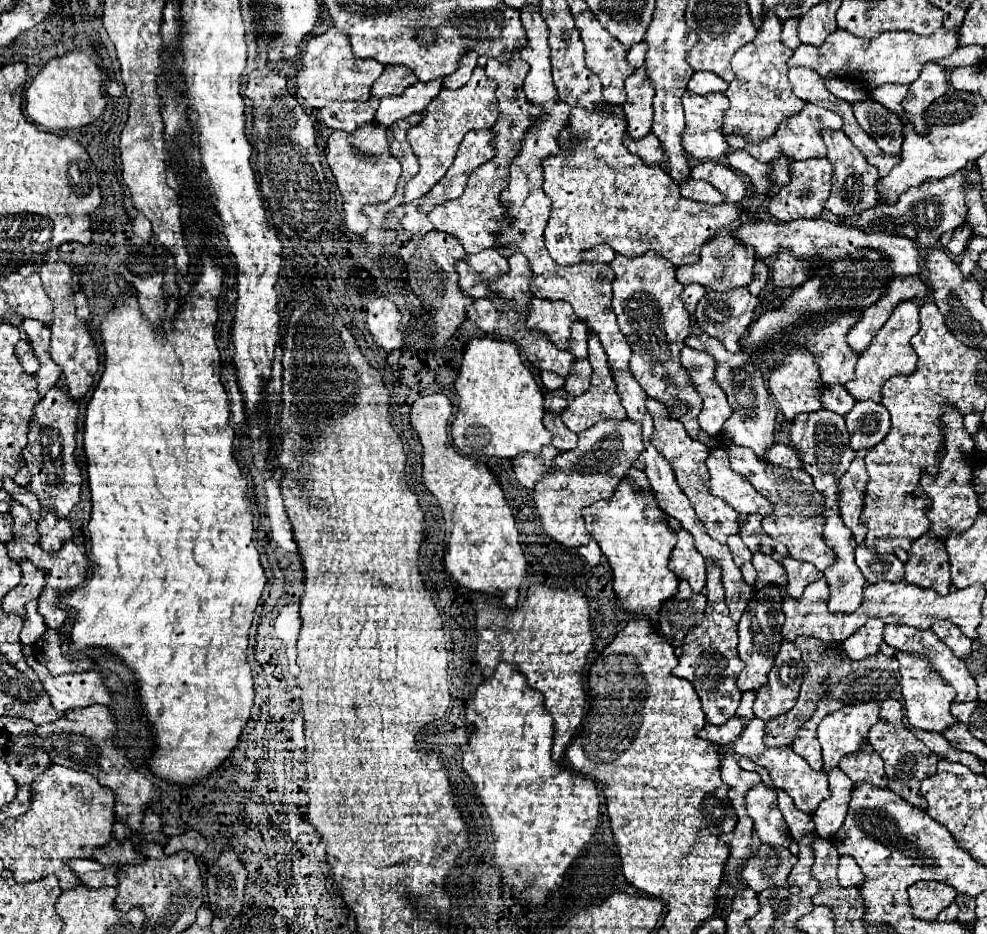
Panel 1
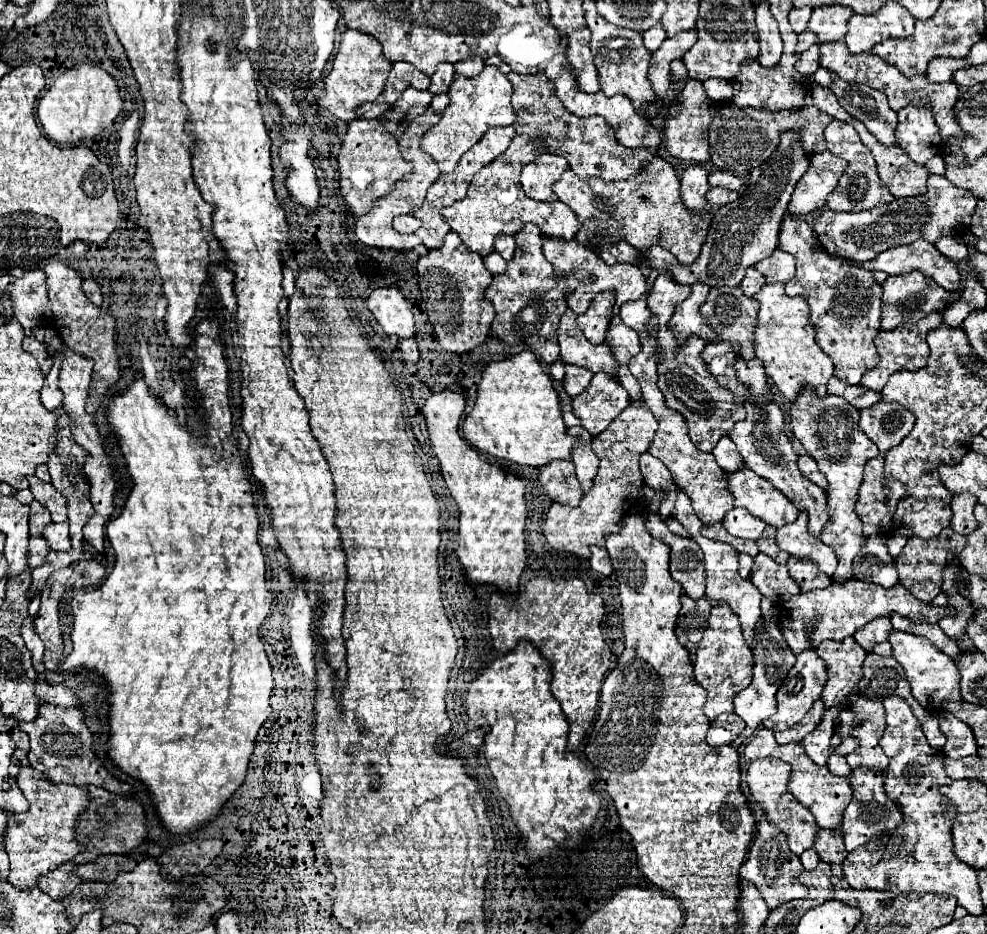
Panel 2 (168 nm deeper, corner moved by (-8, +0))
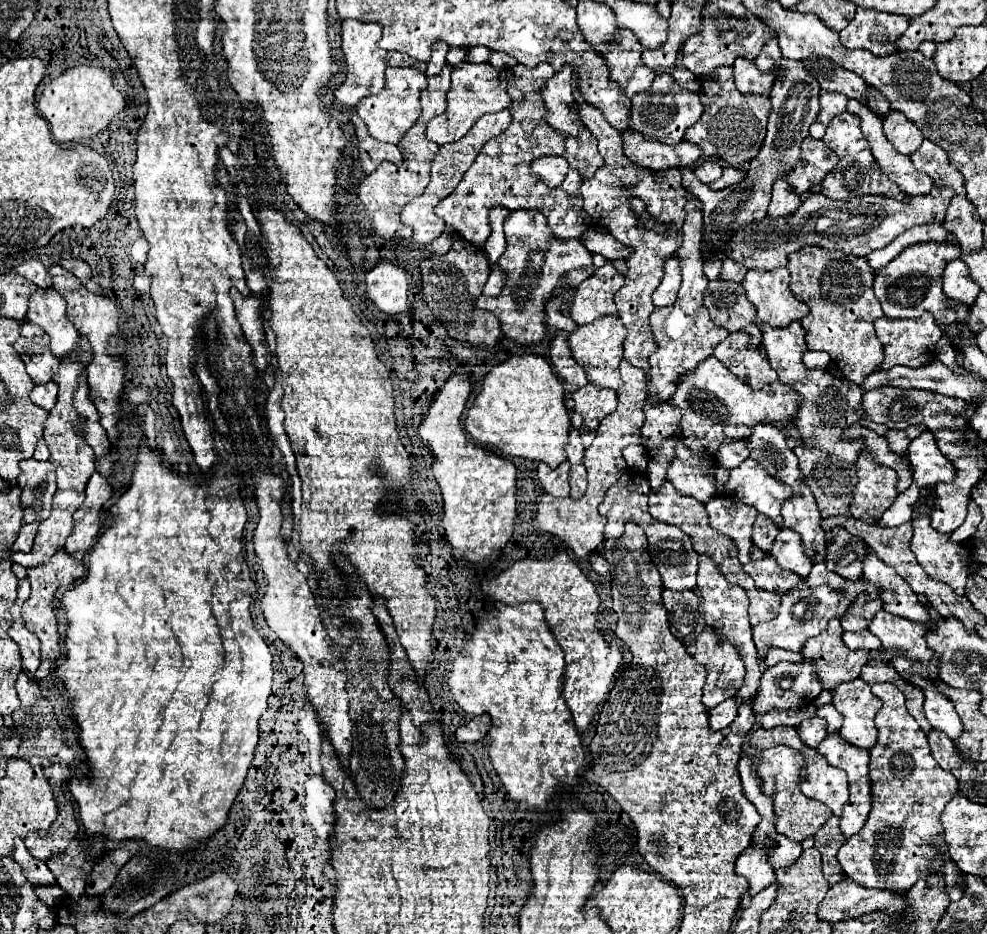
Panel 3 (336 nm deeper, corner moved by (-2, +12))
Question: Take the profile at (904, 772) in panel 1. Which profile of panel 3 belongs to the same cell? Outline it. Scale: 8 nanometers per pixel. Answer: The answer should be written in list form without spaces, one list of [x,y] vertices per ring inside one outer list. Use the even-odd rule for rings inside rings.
[[[874,683],[872,689],[884,703],[874,719],[878,739],[870,749],[872,811],[866,825],[848,837],[836,857],[846,877],[862,887],[908,891],[918,879],[926,879],[930,871],[940,873],[942,863],[950,859],[942,839],[940,815],[958,793],[958,781],[938,767],[930,755],[926,733],[908,713],[902,691],[892,683]]]

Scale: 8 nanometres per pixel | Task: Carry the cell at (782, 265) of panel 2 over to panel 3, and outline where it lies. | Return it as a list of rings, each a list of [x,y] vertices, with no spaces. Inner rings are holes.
[[[934,187],[932,193],[924,197],[910,197],[910,203],[882,195],[866,195],[844,201],[834,201],[822,193],[808,195],[790,217],[764,217],[760,221],[748,221],[734,233],[732,241],[718,247],[718,251],[722,251],[728,259],[734,259],[736,263],[742,263],[746,269],[786,267],[788,255],[806,245],[816,245],[830,251],[838,249],[848,255],[866,257],[870,251],[884,249],[900,233],[914,225],[942,223],[950,203],[950,195],[954,195],[954,191],[946,187]]]

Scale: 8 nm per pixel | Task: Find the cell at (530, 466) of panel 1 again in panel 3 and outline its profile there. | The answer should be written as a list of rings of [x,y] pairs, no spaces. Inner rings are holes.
[[[568,461],[558,465],[556,469],[550,469],[548,465],[540,463],[538,465],[538,479],[540,479],[544,491],[554,495],[554,497],[568,497],[568,493],[570,493],[568,471],[570,471],[570,463]]]

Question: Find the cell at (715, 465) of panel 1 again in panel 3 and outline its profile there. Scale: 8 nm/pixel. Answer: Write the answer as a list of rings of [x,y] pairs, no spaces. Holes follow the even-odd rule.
[[[746,459],[746,463],[732,469],[724,487],[724,495],[756,507],[756,511],[770,517],[776,527],[782,527],[780,507],[792,497],[792,489],[768,475],[758,461]]]

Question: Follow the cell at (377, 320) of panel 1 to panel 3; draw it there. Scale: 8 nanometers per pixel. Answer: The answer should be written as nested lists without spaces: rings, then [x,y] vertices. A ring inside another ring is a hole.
[[[391,262],[377,264],[368,272],[368,279],[366,279],[368,297],[384,313],[408,311],[409,284],[406,270]]]

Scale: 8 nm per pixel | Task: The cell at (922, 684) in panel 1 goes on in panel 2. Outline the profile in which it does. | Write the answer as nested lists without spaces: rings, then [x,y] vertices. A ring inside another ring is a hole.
[[[890,631],[888,641],[892,643],[894,649],[894,659],[904,667],[906,671],[906,679],[910,681],[912,687],[912,695],[914,699],[924,707],[926,713],[930,715],[940,715],[944,711],[942,703],[944,701],[960,701],[960,673],[956,663],[944,655],[942,651],[936,651],[936,647],[932,647],[932,643],[928,643],[926,639],[912,635],[912,633],[902,633],[902,631]]]

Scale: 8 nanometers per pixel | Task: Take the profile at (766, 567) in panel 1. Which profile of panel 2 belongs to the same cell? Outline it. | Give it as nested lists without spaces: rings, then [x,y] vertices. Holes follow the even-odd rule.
[[[758,553],[752,567],[752,583],[760,589],[760,593],[772,599],[776,605],[786,603],[792,595],[800,593],[798,583],[790,577],[788,567],[772,561],[772,557]]]

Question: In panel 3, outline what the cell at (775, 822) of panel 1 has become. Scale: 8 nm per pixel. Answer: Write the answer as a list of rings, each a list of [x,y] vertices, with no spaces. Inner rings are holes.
[[[786,745],[764,749],[760,755],[760,763],[756,765],[756,773],[762,779],[764,793],[774,799],[776,831],[786,835],[792,841],[798,841],[798,843],[802,843],[806,837],[816,835],[818,829],[822,827],[822,823],[826,823],[832,817],[832,811],[828,807],[822,807],[822,803],[812,801],[812,799],[802,795],[802,791],[800,791],[800,769],[804,765],[806,765],[804,757]]]

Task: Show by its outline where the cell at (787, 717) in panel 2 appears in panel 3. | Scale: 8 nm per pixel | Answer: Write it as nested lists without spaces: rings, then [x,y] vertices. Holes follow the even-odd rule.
[[[778,663],[774,667],[768,667],[762,673],[762,687],[758,695],[752,701],[754,713],[766,713],[770,709],[794,709],[794,707],[808,707],[814,703],[814,699],[820,695],[822,685],[814,675],[812,663]]]

